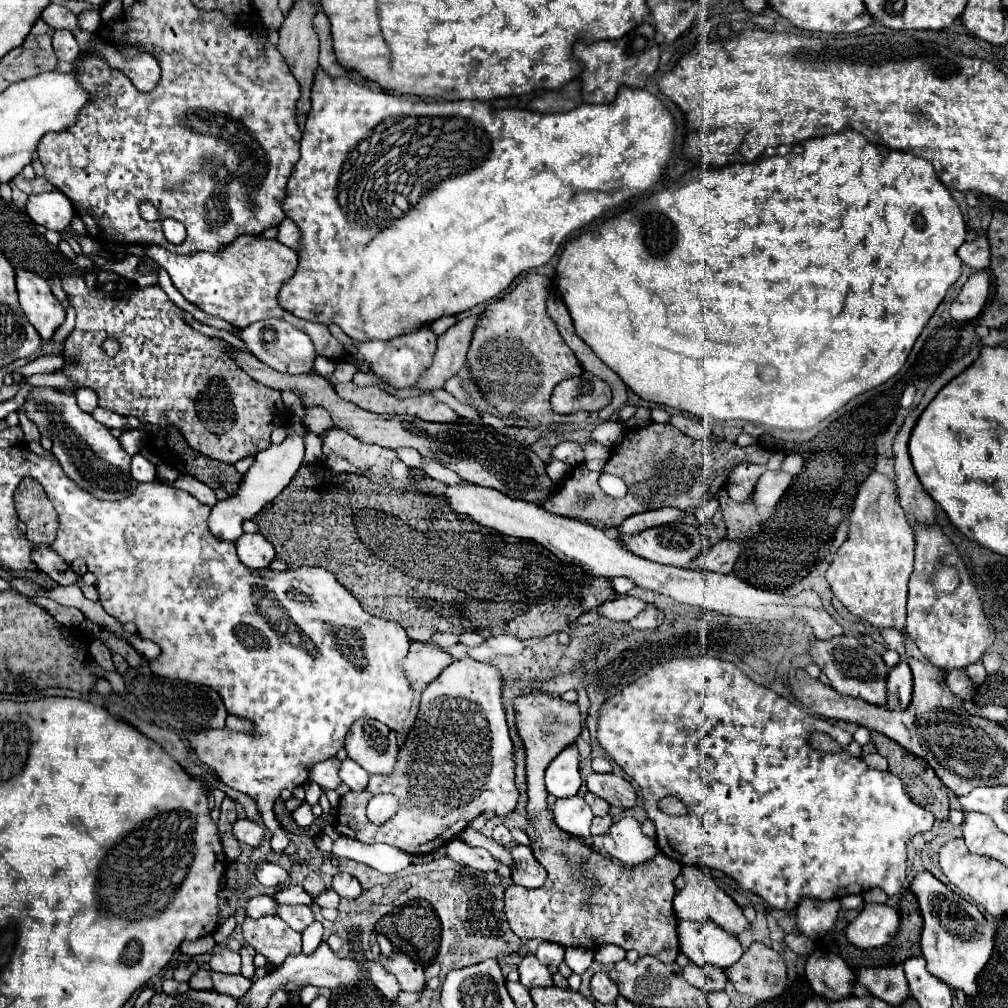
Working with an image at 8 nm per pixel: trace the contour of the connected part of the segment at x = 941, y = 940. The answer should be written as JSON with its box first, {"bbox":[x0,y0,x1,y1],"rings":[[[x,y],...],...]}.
{"bbox":[909,870,995,996],"rings":[[[927,870],[919,872],[913,878],[909,890],[917,896],[923,916],[921,950],[927,958],[929,972],[941,978],[951,988],[959,988],[967,996],[973,996],[977,992],[977,974],[983,970],[993,952],[995,928],[987,922],[987,918],[975,904],[963,900]]]}

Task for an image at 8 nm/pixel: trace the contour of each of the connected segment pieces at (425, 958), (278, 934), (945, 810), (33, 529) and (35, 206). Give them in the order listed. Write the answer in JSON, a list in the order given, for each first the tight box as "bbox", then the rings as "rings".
[{"bbox":[377,906,441,966],"rings":[[[403,906],[397,912],[383,916],[377,932],[385,934],[399,952],[409,954],[419,966],[429,966],[439,950],[441,922],[435,910],[421,910],[421,906]]]},{"bbox":[243,916,301,966],"rings":[[[263,916],[263,918],[247,918],[243,922],[243,936],[245,942],[259,954],[263,954],[271,966],[279,966],[285,956],[289,954],[299,954],[301,952],[301,934],[295,932],[289,924],[285,924],[279,916]]]},{"bbox":[871,732,949,820],"rings":[[[871,732],[871,742],[877,746],[877,752],[889,760],[889,772],[893,772],[897,778],[901,778],[903,788],[905,788],[905,792],[909,794],[909,798],[911,798],[915,804],[923,806],[925,810],[933,812],[933,816],[935,816],[937,820],[947,820],[947,816],[949,816],[949,790],[947,790],[947,786],[937,778],[937,774],[933,772],[933,768],[931,768],[923,758],[917,758],[915,754],[907,752],[903,746],[899,746],[897,742],[889,740],[887,736],[883,736],[883,734],[879,734],[879,732]]]},{"bbox":[13,478,58,544],"rings":[[[33,478],[23,480],[17,486],[13,500],[18,517],[26,528],[26,537],[36,544],[51,544],[57,533],[58,515],[41,484]]]},{"bbox":[25,192,75,232],"rings":[[[45,192],[29,196],[25,212],[35,224],[57,232],[65,230],[75,214],[71,202],[61,192]]]}]

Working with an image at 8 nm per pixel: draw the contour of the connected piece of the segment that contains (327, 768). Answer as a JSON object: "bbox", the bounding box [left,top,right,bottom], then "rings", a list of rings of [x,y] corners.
{"bbox":[309,758,341,790],"rings":[[[337,758],[317,762],[317,764],[313,764],[313,770],[309,770],[309,778],[313,782],[317,782],[323,790],[335,790],[341,784],[339,766],[341,766],[341,762]]]}

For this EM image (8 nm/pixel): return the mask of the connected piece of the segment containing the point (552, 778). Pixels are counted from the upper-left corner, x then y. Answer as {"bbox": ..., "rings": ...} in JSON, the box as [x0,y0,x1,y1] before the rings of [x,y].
{"bbox":[545,746,581,798],"rings":[[[567,746],[559,756],[553,758],[545,772],[545,786],[547,792],[555,798],[569,798],[577,794],[581,786],[579,774],[579,752],[577,746]]]}

